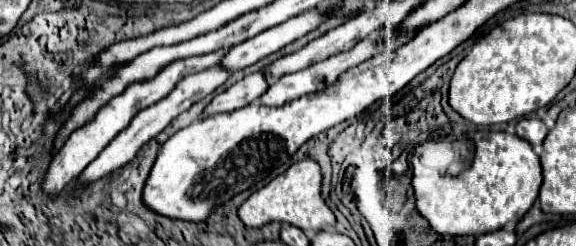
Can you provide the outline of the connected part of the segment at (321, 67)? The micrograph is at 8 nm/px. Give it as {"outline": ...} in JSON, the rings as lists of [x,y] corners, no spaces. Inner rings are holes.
{"outline":[[[364,39],[364,41],[360,41],[356,47],[352,47],[348,53],[338,53],[336,57],[330,57],[330,59],[320,61],[320,63],[314,63],[314,65],[310,65],[310,67],[306,67],[306,69],[298,71],[298,73],[284,75],[282,79],[278,79],[278,81],[270,83],[268,91],[266,91],[266,93],[262,93],[262,97],[258,97],[256,101],[258,101],[258,103],[262,103],[262,105],[280,107],[280,105],[284,105],[284,103],[288,103],[288,101],[294,101],[294,99],[298,99],[298,97],[302,97],[302,95],[322,91],[322,89],[326,89],[328,85],[332,85],[332,83],[340,77],[340,73],[344,73],[344,71],[348,71],[348,69],[352,69],[352,67],[360,65],[362,61],[370,59],[370,57],[372,57],[372,55],[376,55],[376,53],[378,53],[378,45],[376,45],[376,41],[374,41],[374,39]]]}

